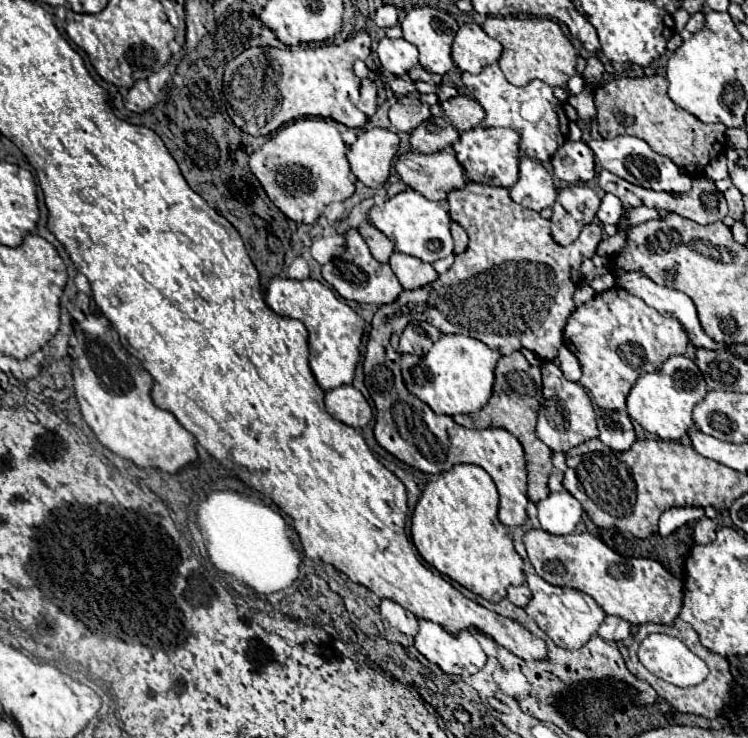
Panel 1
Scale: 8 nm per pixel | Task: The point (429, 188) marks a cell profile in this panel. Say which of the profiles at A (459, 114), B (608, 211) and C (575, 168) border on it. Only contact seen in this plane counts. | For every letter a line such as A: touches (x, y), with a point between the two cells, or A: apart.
A: apart
B: apart
C: apart

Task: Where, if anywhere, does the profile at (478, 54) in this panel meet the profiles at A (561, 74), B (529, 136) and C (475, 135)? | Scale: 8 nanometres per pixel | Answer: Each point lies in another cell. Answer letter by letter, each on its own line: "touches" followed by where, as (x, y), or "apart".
A: touches (493, 38)
B: touches (481, 70)
C: apart

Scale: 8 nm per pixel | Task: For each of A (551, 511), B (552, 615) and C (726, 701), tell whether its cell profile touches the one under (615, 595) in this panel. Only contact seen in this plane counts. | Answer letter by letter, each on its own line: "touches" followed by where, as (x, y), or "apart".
A: touches (555, 534)
B: touches (572, 589)
C: touches (658, 623)

